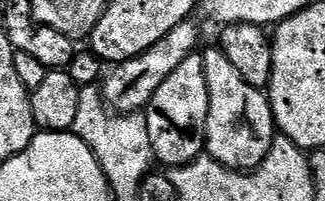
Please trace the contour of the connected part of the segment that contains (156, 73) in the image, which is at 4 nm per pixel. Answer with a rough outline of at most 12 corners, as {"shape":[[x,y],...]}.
{"shape":[[194,20],[120,61],[101,85],[122,115],[146,110],[157,87],[200,48]]}

